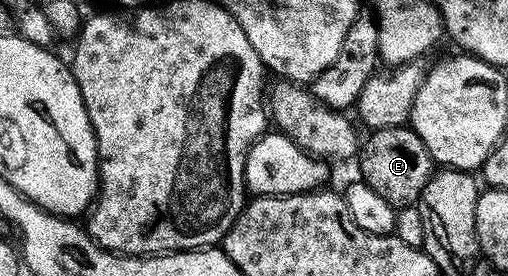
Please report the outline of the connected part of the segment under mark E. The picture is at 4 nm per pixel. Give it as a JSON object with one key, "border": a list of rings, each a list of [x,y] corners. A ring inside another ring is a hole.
{"border":[[[408,124],[374,129],[368,135],[370,137],[366,141],[364,138],[359,149],[360,180],[365,181],[367,187],[376,191],[382,199],[387,199],[393,209],[416,206],[423,187],[427,187],[435,172],[435,162],[427,151],[427,143],[423,143],[423,139],[419,139]]]}

